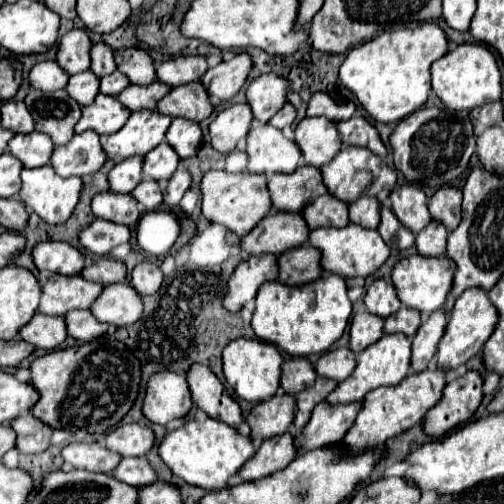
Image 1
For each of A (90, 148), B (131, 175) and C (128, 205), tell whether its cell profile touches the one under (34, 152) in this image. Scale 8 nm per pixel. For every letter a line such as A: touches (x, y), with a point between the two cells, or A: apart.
A: touches (51, 155)
B: apart
C: apart

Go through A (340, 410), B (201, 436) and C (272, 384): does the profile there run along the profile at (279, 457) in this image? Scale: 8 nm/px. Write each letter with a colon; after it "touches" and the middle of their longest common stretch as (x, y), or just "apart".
A: touches (296, 442)
B: touches (247, 461)
C: apart

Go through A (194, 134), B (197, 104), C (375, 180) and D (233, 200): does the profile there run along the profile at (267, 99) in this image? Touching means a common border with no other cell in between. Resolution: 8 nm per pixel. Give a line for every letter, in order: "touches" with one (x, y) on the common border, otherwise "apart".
A: apart
B: apart
C: apart
D: apart

